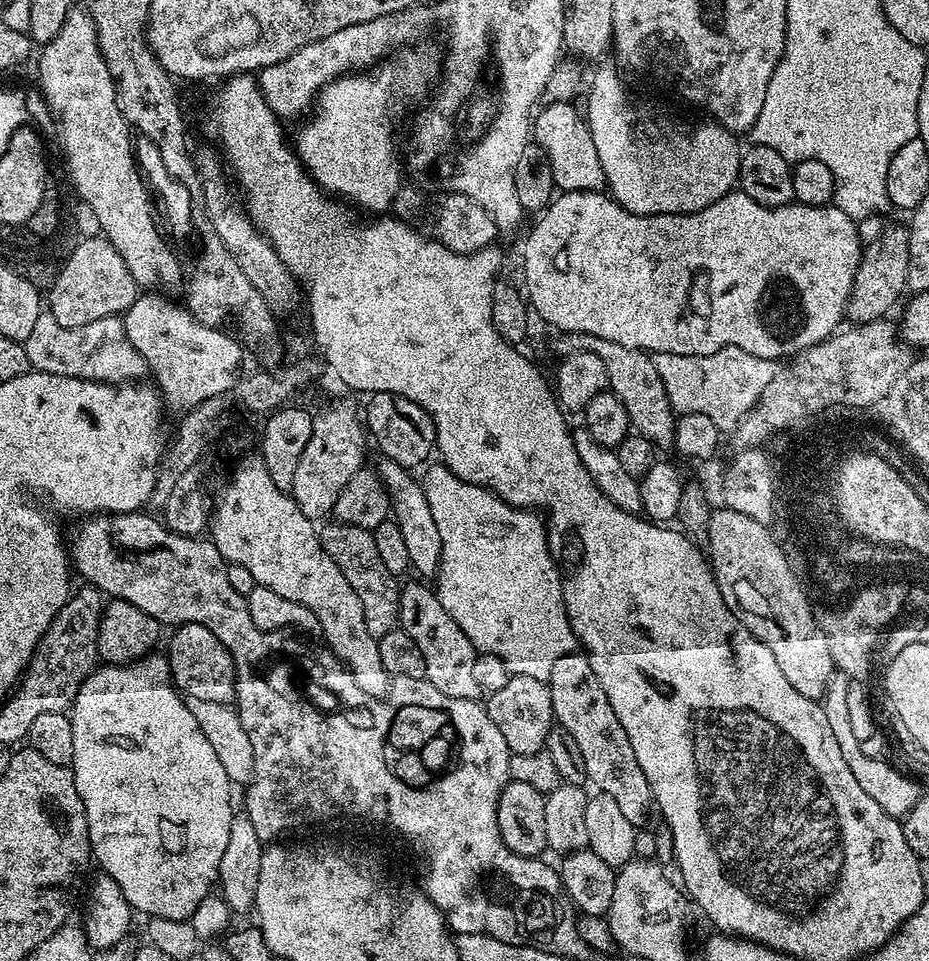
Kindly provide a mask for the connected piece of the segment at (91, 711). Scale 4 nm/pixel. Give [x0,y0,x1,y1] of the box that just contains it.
[70,654,234,920]

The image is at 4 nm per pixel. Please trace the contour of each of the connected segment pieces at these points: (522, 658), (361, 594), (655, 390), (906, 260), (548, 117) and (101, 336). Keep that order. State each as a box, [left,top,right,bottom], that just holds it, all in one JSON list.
[[422,462,578,682],[318,522,400,637],[558,332,677,449],[847,223,910,325],[531,103,605,192],[22,314,149,386]]

